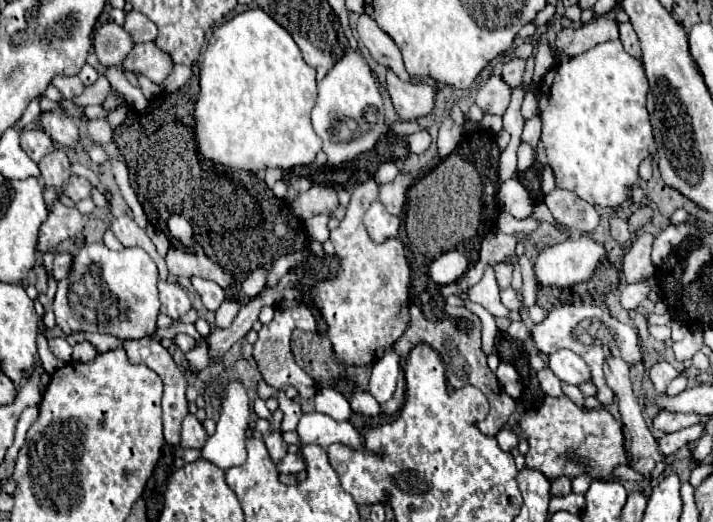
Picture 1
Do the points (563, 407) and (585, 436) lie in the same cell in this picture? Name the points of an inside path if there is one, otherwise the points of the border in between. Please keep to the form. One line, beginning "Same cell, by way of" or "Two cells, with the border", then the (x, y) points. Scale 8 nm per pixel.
Same cell, by way of (554, 422), (568, 428)

